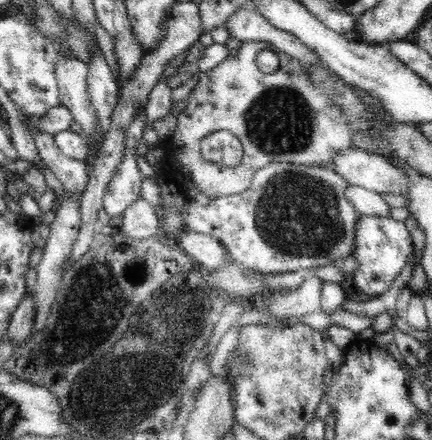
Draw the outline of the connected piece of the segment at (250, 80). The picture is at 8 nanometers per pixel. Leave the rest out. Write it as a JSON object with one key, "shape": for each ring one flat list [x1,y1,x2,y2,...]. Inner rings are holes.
{"shape":[[246,41,243,42,240,48,236,48,236,50,230,50,230,54,226,56,226,60,222,60,221,64,218,64,214,69,209,70,208,72,204,72,199,76,199,82,197,86,194,87,194,90,189,94,188,106,183,109,183,111,177,116,177,126,174,128,174,132,172,134,172,138,170,138,167,149,169,150,173,157,173,163,170,164,170,170,168,171,168,175,174,182,178,182,178,184,186,184,186,182,192,182,194,184,194,188,198,190,198,192,202,192,202,194,206,194,210,201,216,199,216,196,232,196,232,194,240,194,240,192,244,192,250,188,250,184,252,184,252,176,254,176,255,172,258,172,260,168,264,168,268,166,270,163,298,163,305,165,326,165,336,157,338,154,345,152,349,149,356,148,353,145,353,128,349,126,349,120,343,114,343,111,340,108,336,107,336,104,333,104,333,96,329,96,327,92,325,92,325,88,319,86,318,84,313,84,311,80,311,76,309,76,309,70,307,68,303,68,300,65,300,62,295,58,292,58,289,54,283,52,277,52,279,56,280,67,276,70,276,72,272,72,272,74,263,74,258,68,256,63,256,57,262,50,271,49,271,45,265,42,254,42,254,41],[226,130,230,132,232,135,236,136,242,143,242,147,244,147,244,156,240,159,240,162,233,167,228,167,224,165,218,165,213,163,212,161,207,161,204,159,200,144,201,141,213,134,214,132]]}

